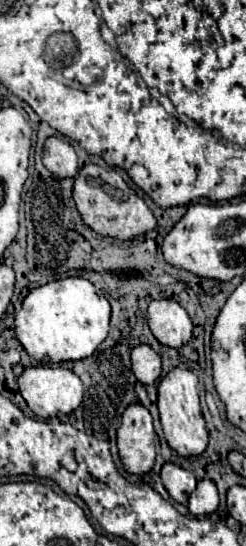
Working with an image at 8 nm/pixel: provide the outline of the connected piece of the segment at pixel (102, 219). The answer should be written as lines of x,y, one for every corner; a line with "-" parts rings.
87,164
79,170
75,178
75,186
73,186
73,200
85,224
103,236
129,240
133,236
153,230
157,224
149,206
135,194
135,190
127,186
121,174
115,170
101,168
97,164

